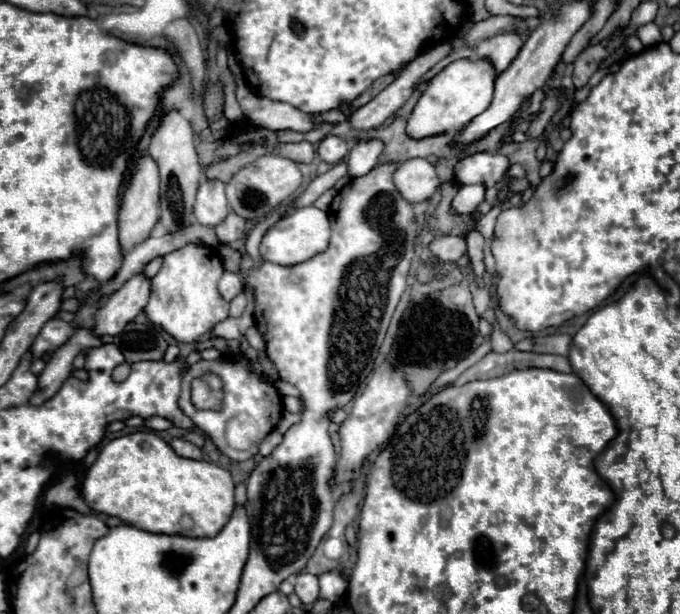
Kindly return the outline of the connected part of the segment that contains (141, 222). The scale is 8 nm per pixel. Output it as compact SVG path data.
M145 156L137 162L137 170L133 172L129 186L123 194L121 210L119 210L119 244L121 248L131 248L135 244L141 244L151 236L151 230L155 228L159 220L159 170L157 164Z

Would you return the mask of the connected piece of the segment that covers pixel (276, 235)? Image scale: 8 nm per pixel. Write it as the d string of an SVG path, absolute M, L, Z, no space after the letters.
M307 206L297 210L295 214L291 214L289 218L279 220L271 230L265 232L263 240L261 240L261 256L267 262L279 264L279 266L295 266L301 264L309 258L313 258L315 254L325 252L325 248L329 246L329 218L327 212L315 208L315 206Z

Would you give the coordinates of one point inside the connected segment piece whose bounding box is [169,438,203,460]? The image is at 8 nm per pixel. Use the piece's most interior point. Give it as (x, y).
(182, 447)

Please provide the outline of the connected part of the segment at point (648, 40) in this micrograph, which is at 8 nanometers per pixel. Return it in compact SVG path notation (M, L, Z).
M641 26L635 30L635 36L643 42L645 48L653 46L653 44L659 44L663 38L661 38L661 32L657 26Z

